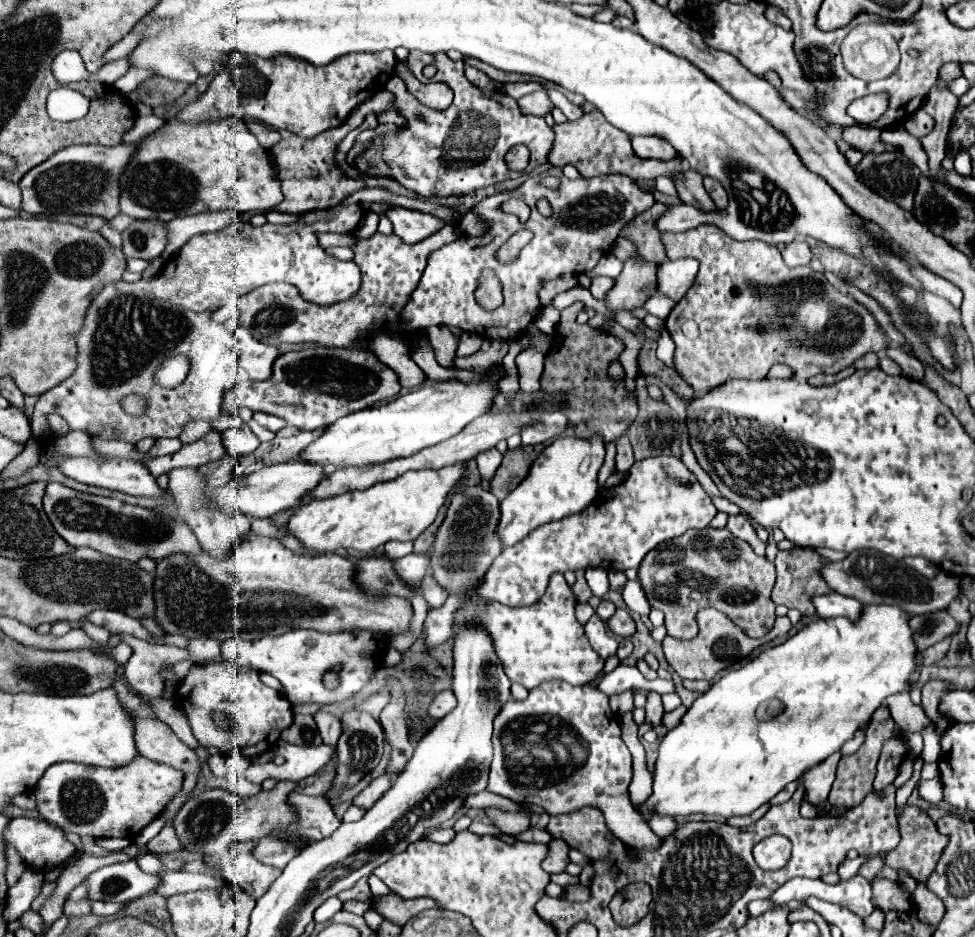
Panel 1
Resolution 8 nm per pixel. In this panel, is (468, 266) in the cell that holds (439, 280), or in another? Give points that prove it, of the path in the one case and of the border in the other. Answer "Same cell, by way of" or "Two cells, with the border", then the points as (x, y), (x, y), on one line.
Same cell, by way of (441, 274)

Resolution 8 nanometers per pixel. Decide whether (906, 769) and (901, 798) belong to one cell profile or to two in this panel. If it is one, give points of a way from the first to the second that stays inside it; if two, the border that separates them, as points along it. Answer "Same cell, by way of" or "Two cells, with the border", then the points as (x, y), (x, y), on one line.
Two cells, with the border (897, 787), (902, 786), (906, 781), (908, 781), (911, 778), (911, 776), (913, 776), (916, 758)

